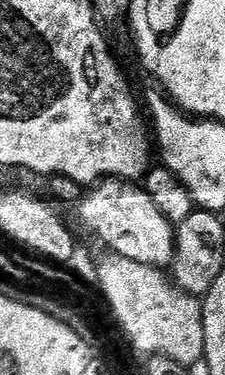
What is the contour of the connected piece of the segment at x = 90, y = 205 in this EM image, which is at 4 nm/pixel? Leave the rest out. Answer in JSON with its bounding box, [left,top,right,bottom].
[78,179,176,268]

